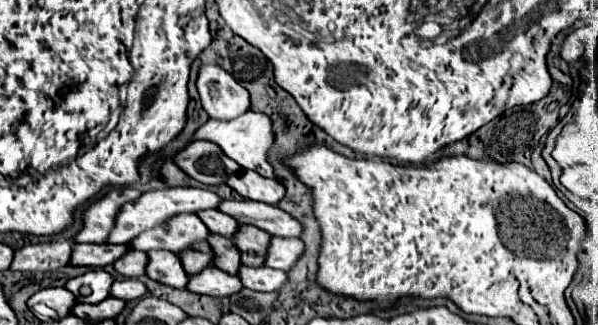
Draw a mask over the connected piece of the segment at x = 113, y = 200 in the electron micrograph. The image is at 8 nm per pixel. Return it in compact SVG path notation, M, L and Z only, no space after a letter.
M135 188L111 190L107 196L103 196L95 204L91 204L89 210L83 214L85 226L75 236L75 240L77 242L95 242L95 244L107 242L107 236L111 234L111 228L115 226L115 216L119 214L119 208L123 208L125 202L131 202L139 196L141 196L141 192Z

